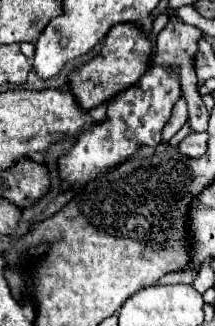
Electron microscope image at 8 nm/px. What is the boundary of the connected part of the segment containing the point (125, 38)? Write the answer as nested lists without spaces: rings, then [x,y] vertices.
[[[118,24],[106,34],[100,52],[68,74],[68,86],[76,96],[80,108],[84,110],[96,108],[114,98],[116,92],[134,86],[136,80],[140,80],[140,76],[146,72],[150,56],[152,56],[152,42],[148,40],[148,36],[134,24]]]

